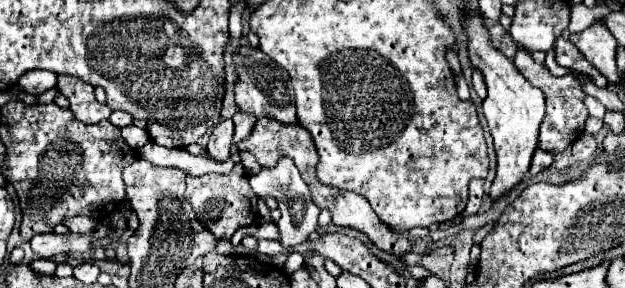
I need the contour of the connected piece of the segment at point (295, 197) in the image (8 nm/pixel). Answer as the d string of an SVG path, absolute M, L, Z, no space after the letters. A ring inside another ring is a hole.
M281 158L277 166L273 168L263 168L259 174L249 178L251 188L257 192L257 196L261 194L271 194L277 196L279 200L279 210L281 210L281 218L275 222L277 230L279 230L279 242L284 247L291 247L301 244L308 240L309 235L316 231L317 220L319 216L319 208L311 202L311 194L307 184L303 182L303 178L299 176L299 170L295 168L291 158Z

